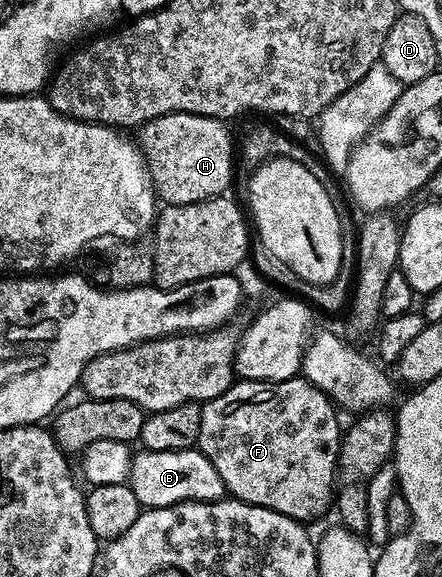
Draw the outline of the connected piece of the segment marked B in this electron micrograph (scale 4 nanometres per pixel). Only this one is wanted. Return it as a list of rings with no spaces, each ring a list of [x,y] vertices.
[[[139,451],[134,457],[132,474],[128,481],[130,488],[140,498],[143,509],[171,508],[177,504],[215,504],[227,495],[224,478],[216,474],[216,466],[204,458],[204,454],[189,452]]]

